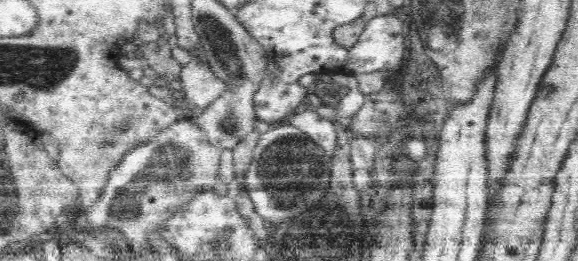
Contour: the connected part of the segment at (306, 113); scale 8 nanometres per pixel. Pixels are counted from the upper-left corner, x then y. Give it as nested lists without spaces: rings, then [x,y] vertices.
[[[310,104],[291,113],[290,123],[303,129],[313,142],[319,144],[327,158],[333,156],[338,147],[335,129],[337,121],[333,123],[321,118],[314,110],[313,104]]]

